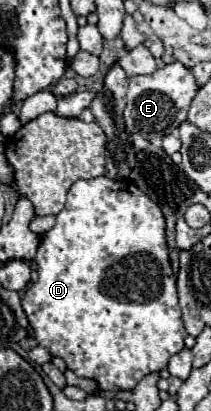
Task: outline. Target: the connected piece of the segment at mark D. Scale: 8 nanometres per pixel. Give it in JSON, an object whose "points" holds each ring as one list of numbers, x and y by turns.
{"points":[[108,177,76,181,68,191,66,207,56,215,56,225,42,237,34,261,38,265,38,269,36,269,38,281,26,289,26,293,22,297,22,307,34,329,34,337,36,337,38,345,46,347,54,357,62,357,66,361,68,369,74,371,78,377,96,381,100,391,132,391,142,377,162,369,172,355,176,355,180,349,184,349,184,337,188,333,182,325,182,313,180,313,178,295,176,295,176,279,172,275,172,267,168,261,168,245,166,245,166,237,164,237,164,215,154,201,150,201,144,193,140,193,140,189,136,189,136,185,132,185,132,181,112,181]]}

